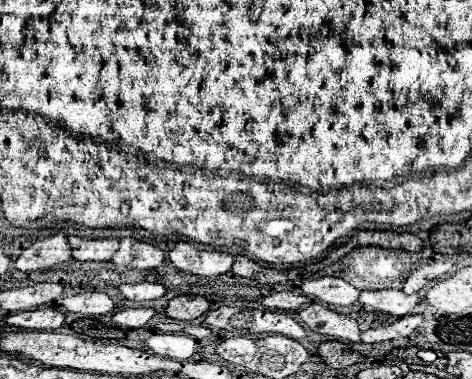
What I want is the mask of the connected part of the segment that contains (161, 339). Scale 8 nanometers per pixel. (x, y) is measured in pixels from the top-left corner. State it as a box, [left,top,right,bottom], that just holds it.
[146,333,196,361]

